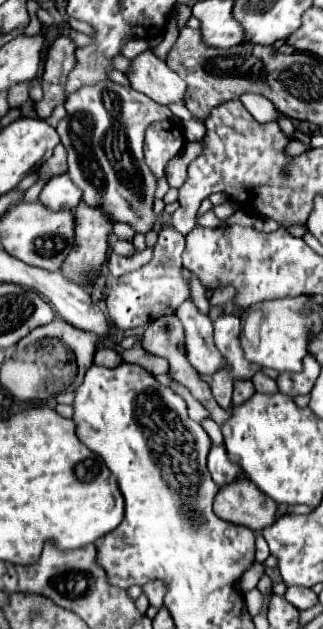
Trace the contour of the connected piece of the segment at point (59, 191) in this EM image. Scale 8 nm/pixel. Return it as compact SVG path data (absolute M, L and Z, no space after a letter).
M68 174L54 176L40 192L40 202L52 210L74 210L80 204L82 190L70 180Z

